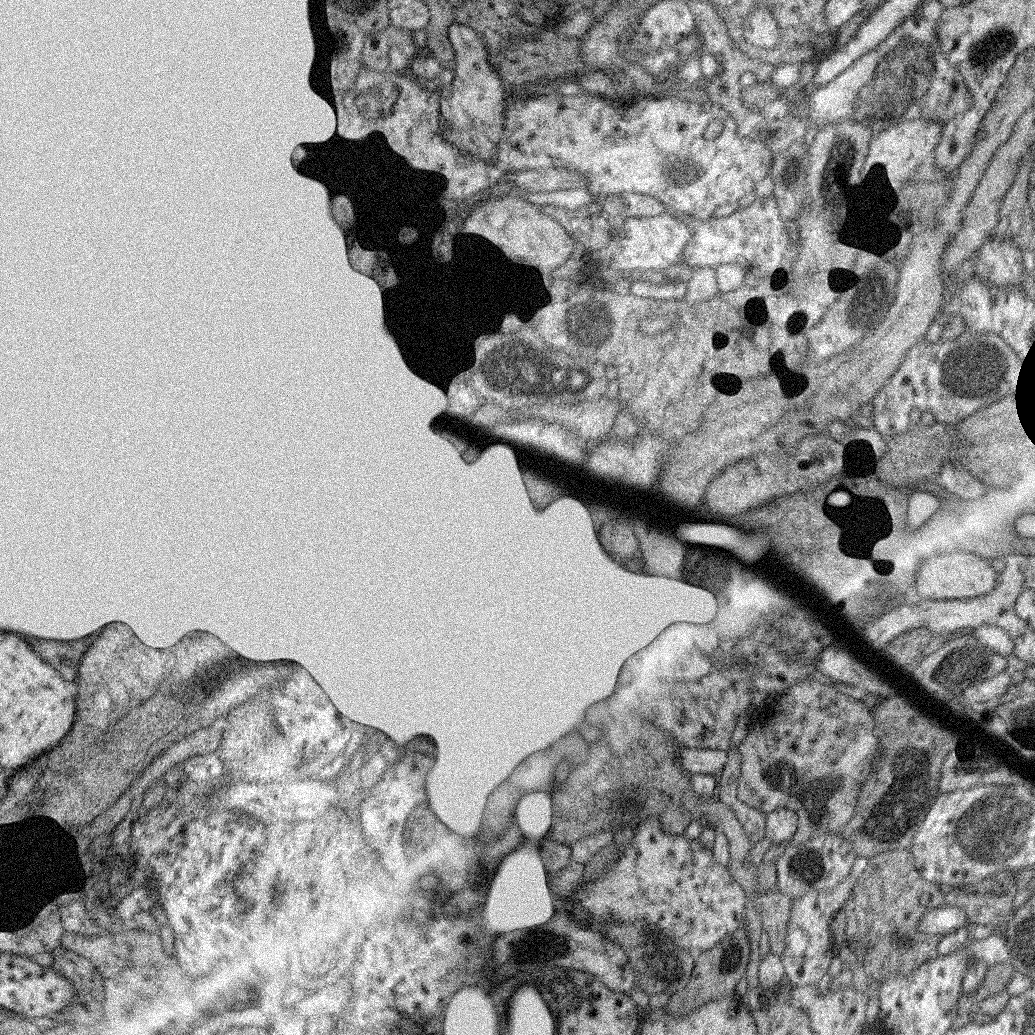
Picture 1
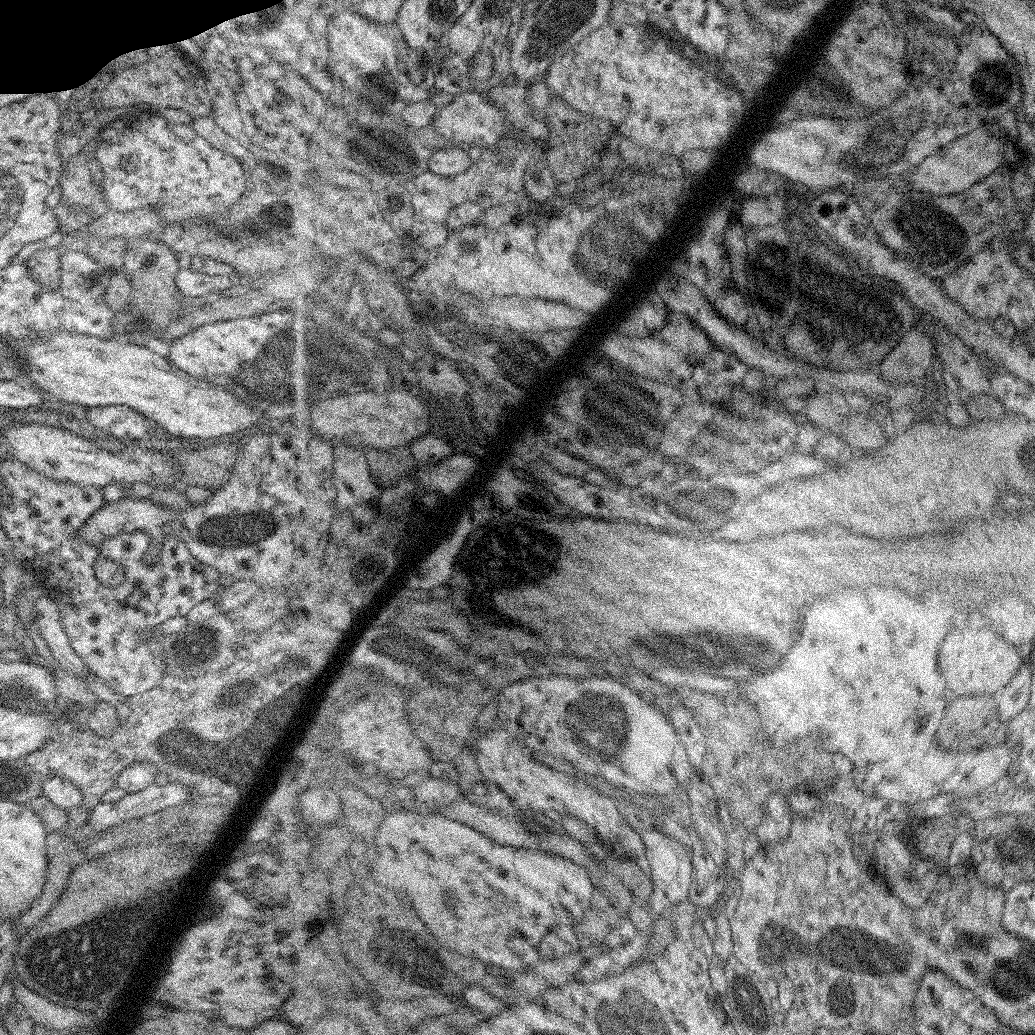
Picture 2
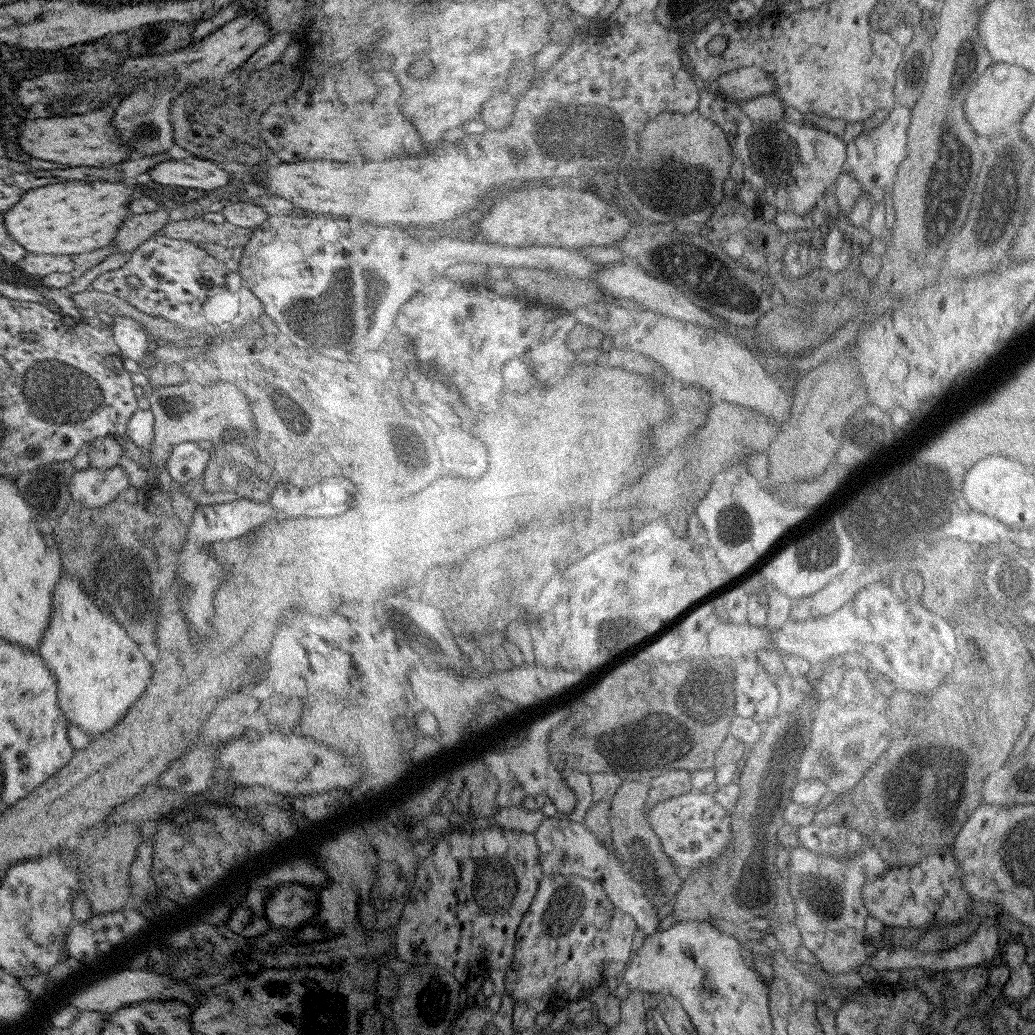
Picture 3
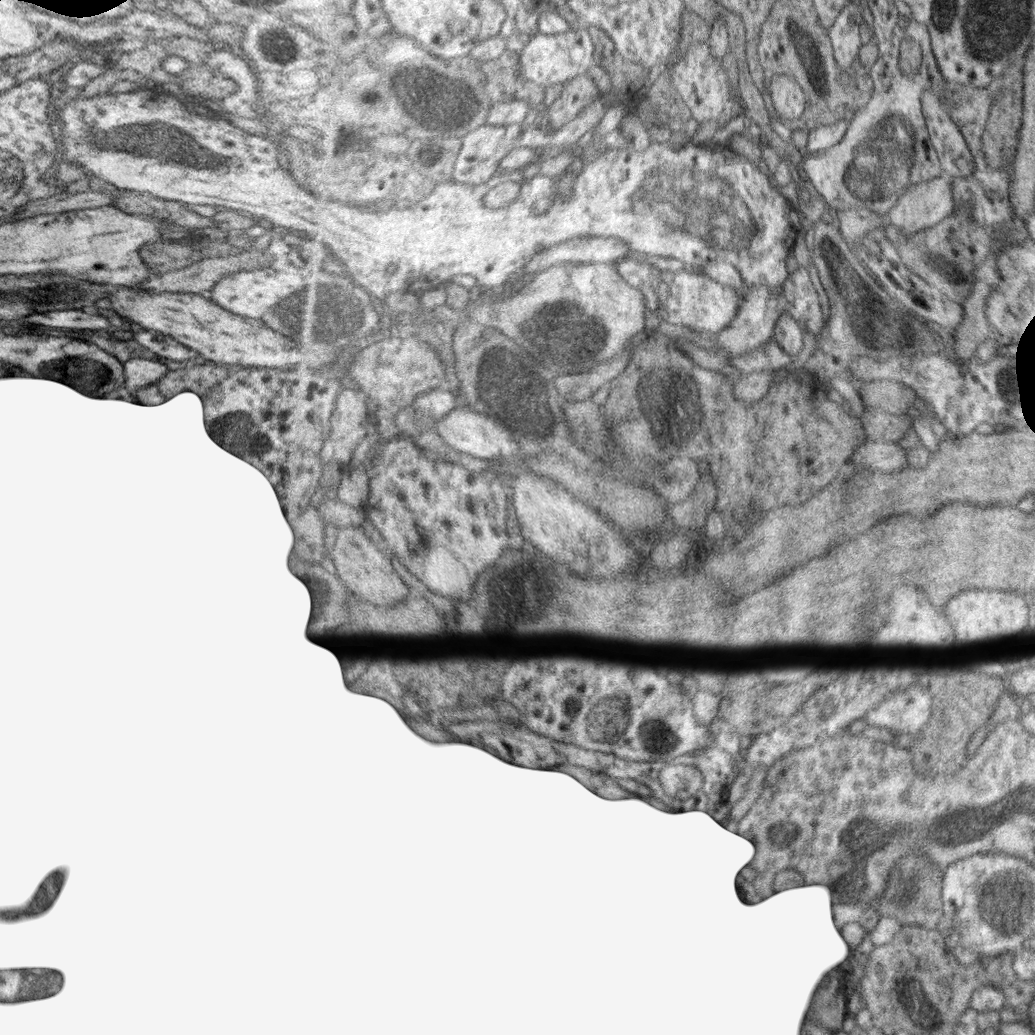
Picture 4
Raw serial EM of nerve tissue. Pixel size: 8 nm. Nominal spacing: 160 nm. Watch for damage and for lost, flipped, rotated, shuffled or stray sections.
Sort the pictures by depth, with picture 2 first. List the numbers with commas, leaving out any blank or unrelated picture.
2, 4, 1, 3

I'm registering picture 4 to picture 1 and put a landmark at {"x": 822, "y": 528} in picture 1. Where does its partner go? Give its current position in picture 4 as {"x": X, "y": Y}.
{"x": 905, "y": 555}

